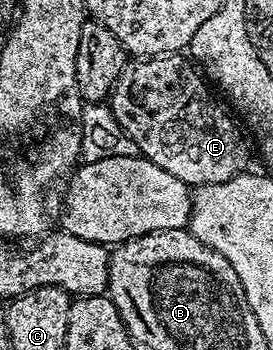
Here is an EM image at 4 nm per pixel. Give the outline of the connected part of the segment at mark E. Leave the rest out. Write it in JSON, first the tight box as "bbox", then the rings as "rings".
{"bbox":[108,52,250,187],"rings":[[[176,52],[138,59],[127,64],[120,79],[114,84],[108,104],[116,123],[120,123],[120,127],[132,139],[135,150],[152,163],[156,163],[156,167],[164,167],[168,175],[176,175],[176,179],[191,187],[224,183],[239,173],[247,172],[250,149],[246,146],[247,134],[243,126],[238,126],[233,121],[235,118],[231,110],[217,96],[214,98],[209,88],[211,89],[211,86],[200,72],[199,66],[189,56]]]}

